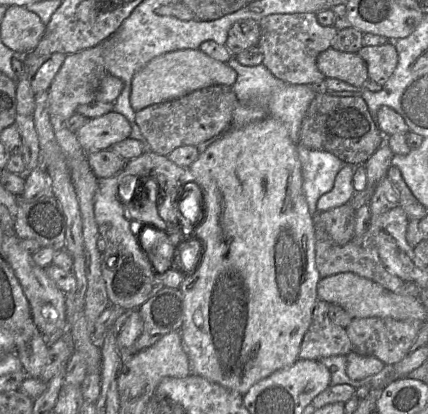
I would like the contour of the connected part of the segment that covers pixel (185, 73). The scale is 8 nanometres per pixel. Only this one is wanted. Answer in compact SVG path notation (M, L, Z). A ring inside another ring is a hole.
M183 49L167 52L153 58L134 76L130 103L134 111L140 111L150 105L174 100L195 90L213 85L232 86L237 72L227 65L211 58L198 49Z

